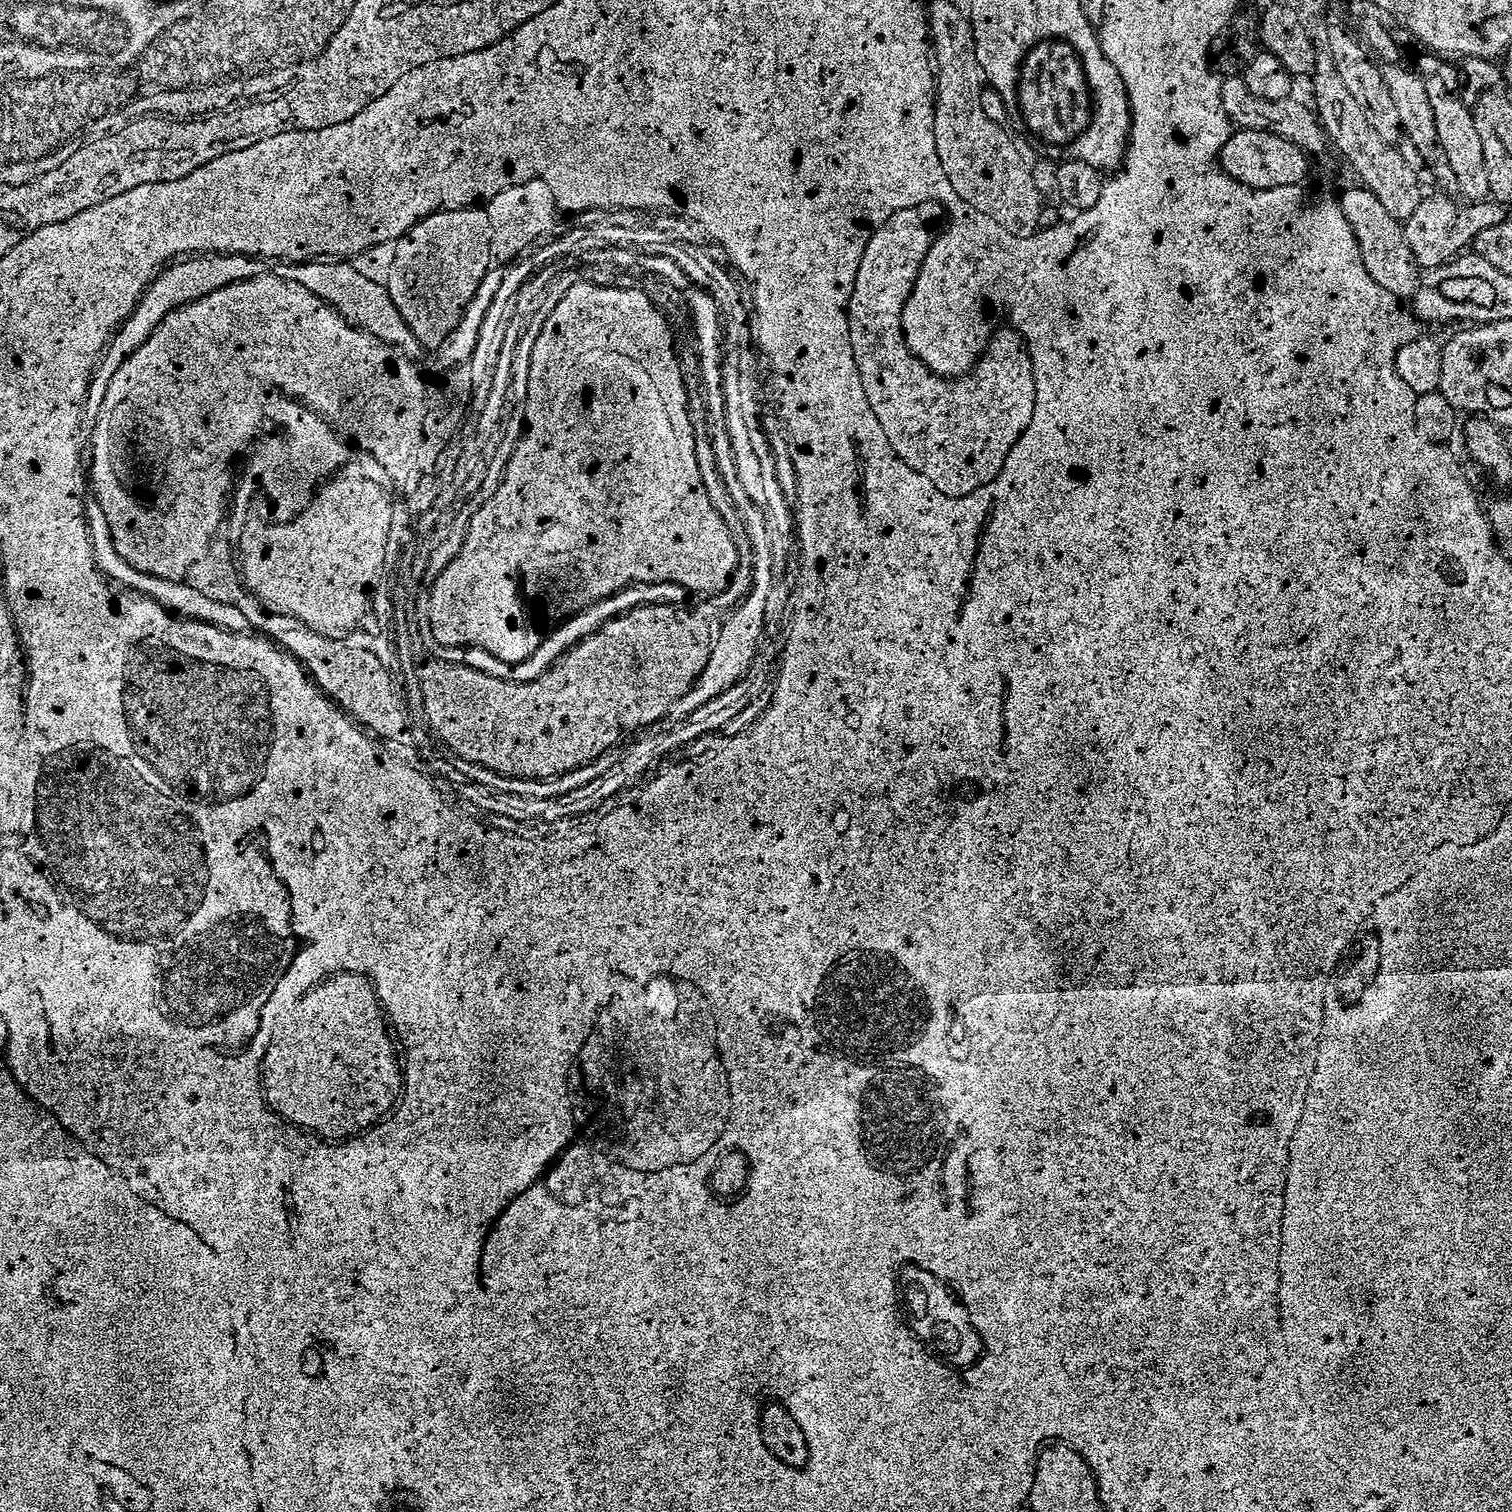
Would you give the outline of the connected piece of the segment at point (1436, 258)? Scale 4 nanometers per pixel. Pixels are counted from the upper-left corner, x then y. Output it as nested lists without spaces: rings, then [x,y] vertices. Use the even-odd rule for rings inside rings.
[[[1425,195],[1406,221],[1408,245],[1416,256],[1417,265],[1424,270],[1436,268],[1439,264],[1447,265],[1454,254],[1459,253],[1479,232],[1502,222],[1506,218],[1504,205],[1499,202],[1488,203],[1468,202],[1465,208],[1456,208],[1455,202],[1448,196]]]

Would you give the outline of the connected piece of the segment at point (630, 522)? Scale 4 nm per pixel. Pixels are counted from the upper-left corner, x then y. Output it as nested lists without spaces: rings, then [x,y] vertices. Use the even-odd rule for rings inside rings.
[[[576,282],[568,290],[565,296],[555,306],[550,318],[542,326],[542,330],[537,333],[537,341],[534,342],[533,354],[530,356],[529,384],[527,408],[524,412],[523,431],[520,433],[518,441],[511,449],[508,461],[504,466],[504,481],[499,488],[499,492],[493,495],[493,499],[487,501],[483,509],[477,512],[472,522],[472,527],[468,533],[467,543],[463,545],[459,559],[451,564],[451,567],[444,571],[436,590],[433,592],[432,605],[432,627],[429,635],[434,638],[439,636],[452,636],[450,642],[454,645],[474,645],[478,642],[476,636],[536,636],[540,638],[549,631],[550,626],[569,617],[572,613],[582,611],[588,604],[596,603],[600,599],[613,595],[616,591],[626,587],[628,584],[646,582],[660,583],[667,582],[670,586],[681,584],[684,588],[689,588],[692,592],[720,592],[728,584],[728,579],[736,572],[736,540],[732,537],[732,532],[728,529],[728,524],[724,521],[722,513],[716,509],[716,504],[712,501],[712,496],[708,493],[708,488],[704,485],[704,476],[700,473],[700,460],[696,457],[696,440],[688,436],[688,424],[684,419],[688,416],[688,408],[684,403],[688,400],[688,392],[684,389],[684,372],[680,369],[680,360],[676,357],[676,352],[672,349],[674,344],[674,328],[667,315],[656,307],[652,299],[639,288],[607,288],[601,284],[589,284],[587,282]]]

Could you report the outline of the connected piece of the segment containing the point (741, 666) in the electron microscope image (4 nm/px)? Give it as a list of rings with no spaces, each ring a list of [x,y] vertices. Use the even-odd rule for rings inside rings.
[[[729,466],[723,469],[724,488],[732,495],[732,504],[740,511],[740,520],[744,523],[744,532],[748,535],[748,540],[752,543],[752,589],[748,592],[748,597],[729,614],[724,620],[724,625],[719,625],[715,633],[710,658],[702,670],[702,674],[682,694],[679,707],[684,712],[698,710],[710,698],[722,694],[727,688],[732,688],[745,676],[749,675],[752,659],[756,656],[756,651],[760,648],[760,635],[766,632],[764,627],[764,617],[768,614],[768,606],[772,592],[772,565],[774,563],[774,549],[772,546],[772,537],[766,519],[766,513],[759,504],[755,504],[748,496],[748,489],[744,487],[742,478],[736,473],[735,467]]]

